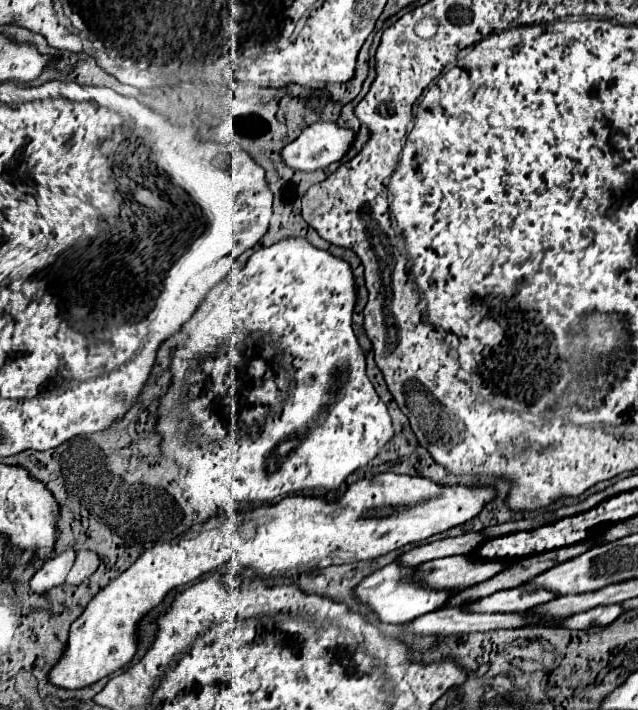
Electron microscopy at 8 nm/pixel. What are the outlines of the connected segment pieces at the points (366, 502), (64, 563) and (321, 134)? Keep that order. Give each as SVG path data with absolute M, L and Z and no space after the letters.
M386 472L374 478L364 478L354 482L338 500L332 502L326 502L324 498L316 498L316 496L286 496L272 506L258 506L244 512L224 512L212 516L202 524L194 524L188 532L180 534L178 538L152 546L150 550L140 554L138 560L128 570L124 570L118 578L108 582L108 586L104 586L90 600L86 610L70 626L66 648L60 660L54 664L54 668L50 668L46 680L50 680L50 684L58 688L78 690L120 670L136 654L136 622L154 606L158 606L170 590L194 582L202 574L224 566L228 560L240 560L242 566L250 566L256 570L256 574L264 574L264 576L294 576L300 572L326 568L332 564L374 560L406 544L426 540L434 534L470 522L482 512L486 504L494 500L494 496L496 492L492 486L462 486L462 484L444 486L422 476L404 476L404 474Z
M68 548L66 552L62 552L58 556L52 556L30 578L30 588L36 590L38 594L44 594L50 588L60 586L64 582L66 574L70 572L72 564L74 564L74 550L72 548Z
M316 122L282 150L282 158L294 170L328 168L348 154L354 138L356 132L336 122Z

